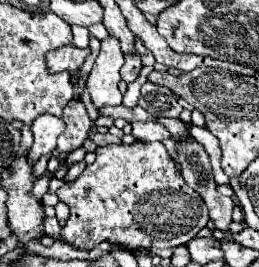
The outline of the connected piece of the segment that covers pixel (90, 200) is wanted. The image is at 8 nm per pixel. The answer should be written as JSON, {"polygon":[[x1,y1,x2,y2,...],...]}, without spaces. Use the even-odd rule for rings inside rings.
{"polygon":[[162,142,100,146,96,162,56,194,70,208,62,240,82,250,92,250,104,240,128,250,176,248,196,238,208,224,206,204,186,186]]}

